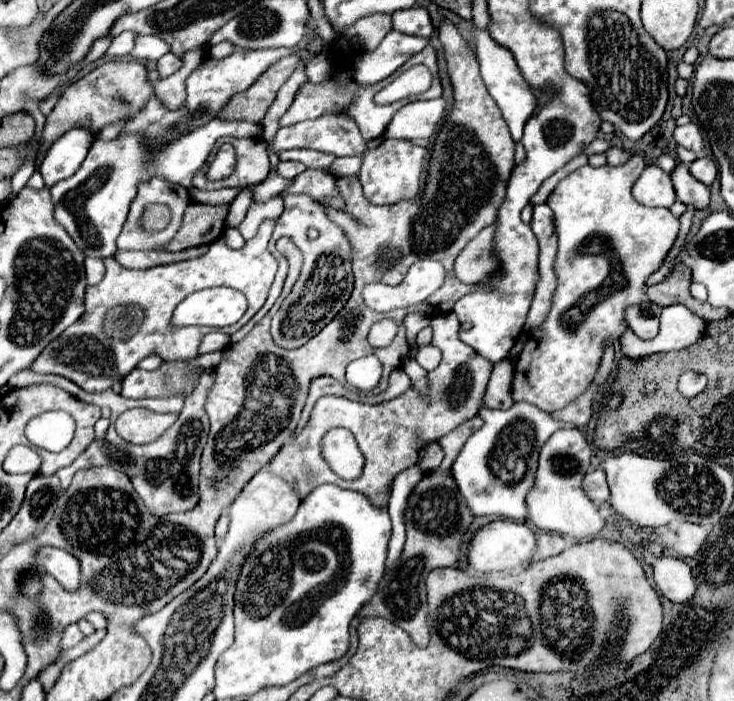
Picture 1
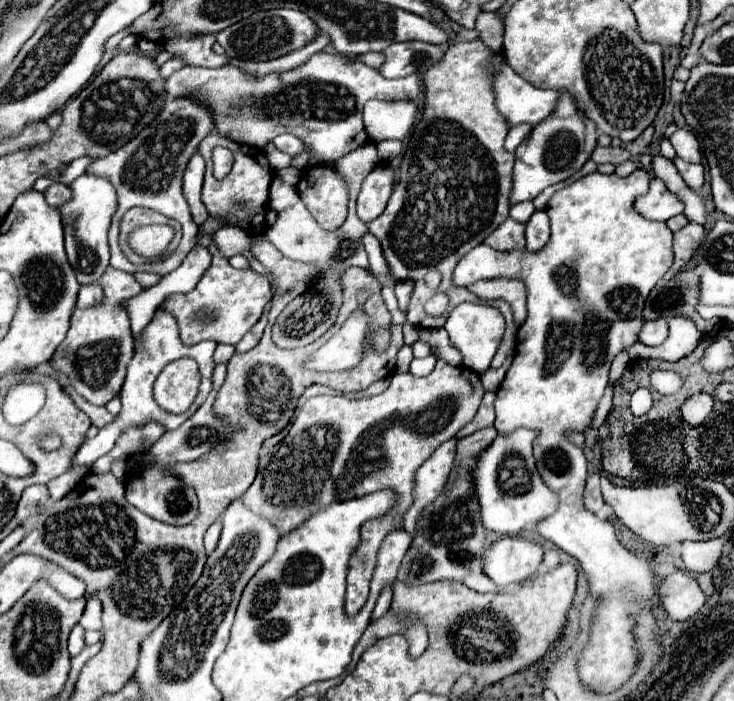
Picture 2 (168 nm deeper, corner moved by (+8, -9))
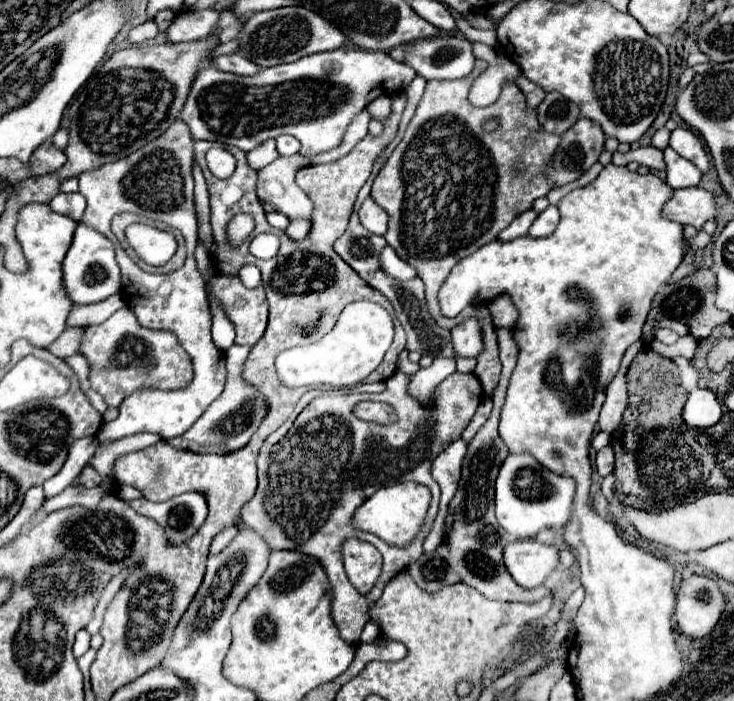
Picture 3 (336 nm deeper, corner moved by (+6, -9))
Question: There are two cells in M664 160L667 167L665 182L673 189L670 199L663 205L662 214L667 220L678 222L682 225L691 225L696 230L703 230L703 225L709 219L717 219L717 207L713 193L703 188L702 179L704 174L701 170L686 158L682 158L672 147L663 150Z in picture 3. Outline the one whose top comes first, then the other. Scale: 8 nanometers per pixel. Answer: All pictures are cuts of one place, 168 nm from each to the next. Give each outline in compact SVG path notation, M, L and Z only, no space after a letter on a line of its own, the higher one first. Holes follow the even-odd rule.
M672 147L663 150L663 154L667 167L667 186L672 189L701 186L704 174L693 162L682 158Z
M702 185L673 189L661 211L667 220L694 226L696 230L703 230L707 220L717 219L715 196Z

